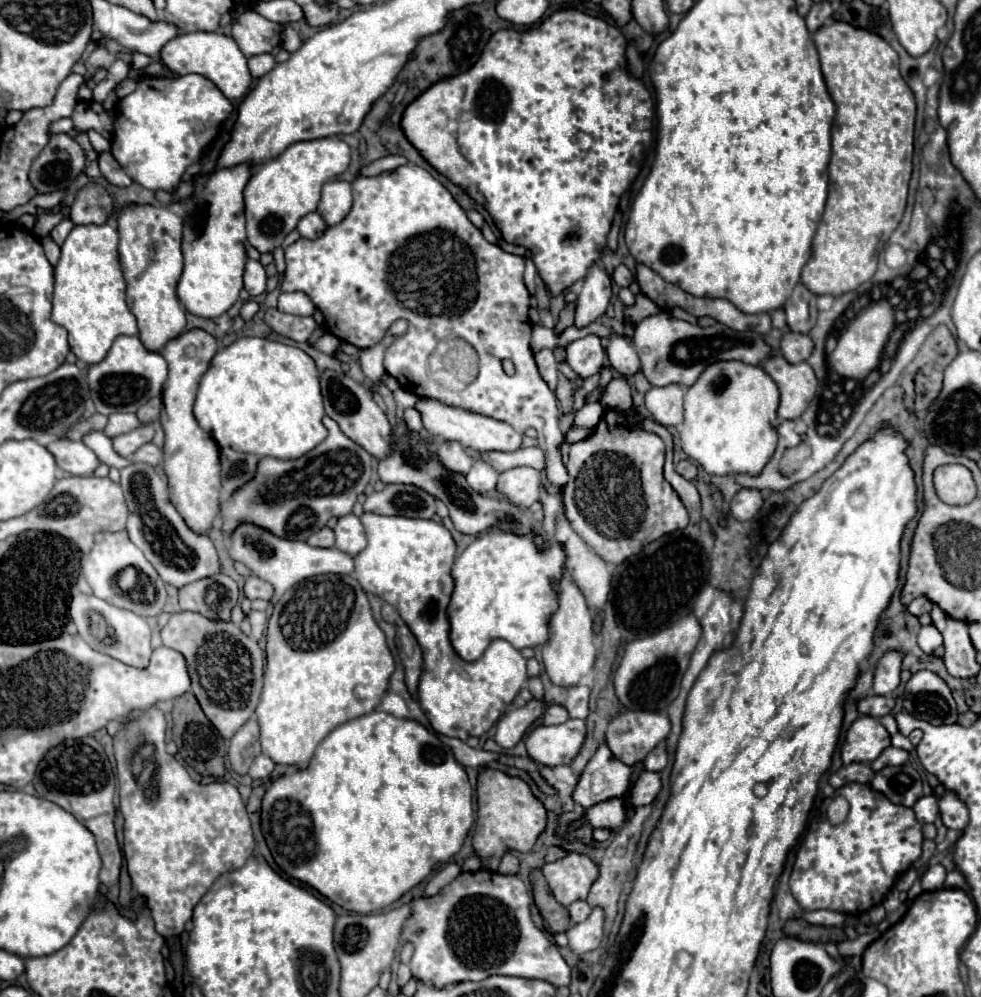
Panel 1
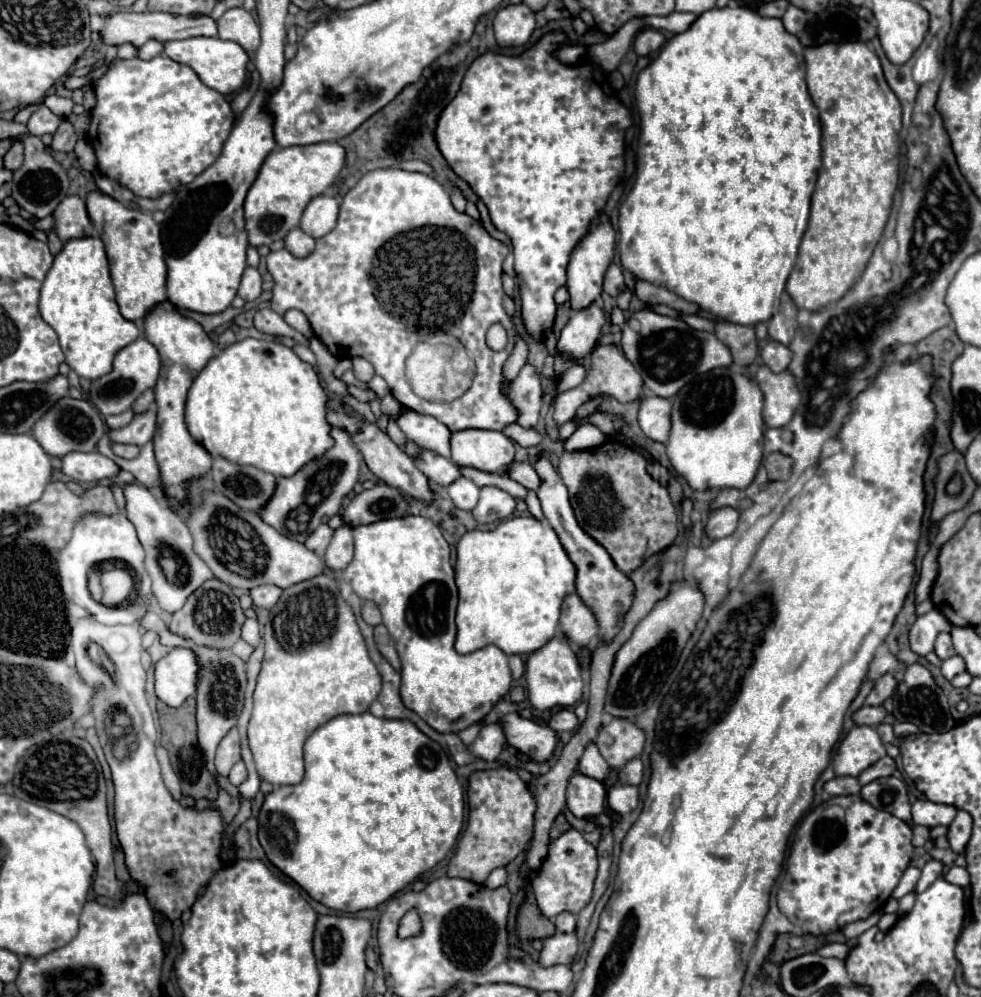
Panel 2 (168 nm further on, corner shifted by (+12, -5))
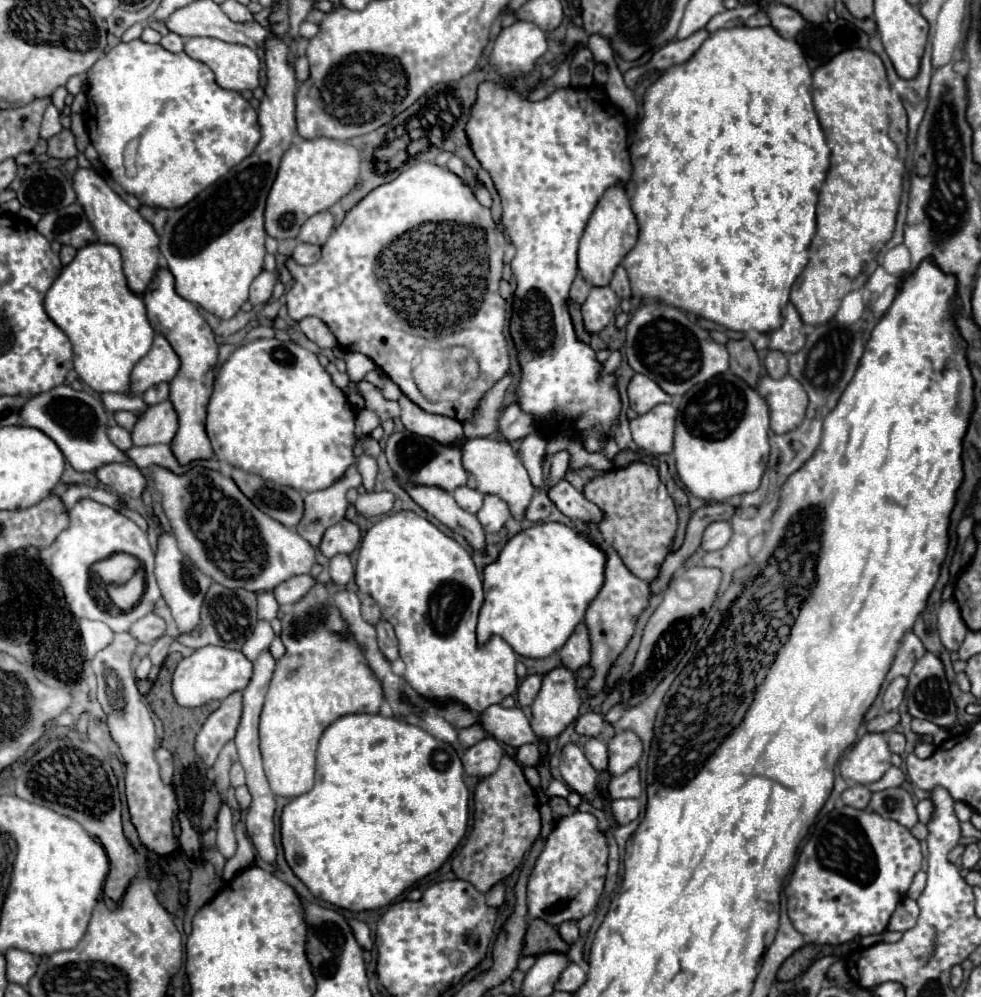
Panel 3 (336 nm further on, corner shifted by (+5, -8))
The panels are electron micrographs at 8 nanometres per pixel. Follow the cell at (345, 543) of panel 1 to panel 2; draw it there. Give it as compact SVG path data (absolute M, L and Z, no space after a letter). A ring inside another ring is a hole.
M342 525L334 531L334 537L326 549L324 561L328 569L332 571L342 571L346 565L352 561L354 553L354 539L352 539L352 529L348 525Z

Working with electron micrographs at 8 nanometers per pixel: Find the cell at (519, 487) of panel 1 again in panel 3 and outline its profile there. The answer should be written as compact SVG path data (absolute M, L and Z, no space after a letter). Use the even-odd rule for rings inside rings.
M487 494L483 508L477 512L477 520L481 522L485 532L501 530L509 518L511 518L511 510L507 508L507 502L495 494Z

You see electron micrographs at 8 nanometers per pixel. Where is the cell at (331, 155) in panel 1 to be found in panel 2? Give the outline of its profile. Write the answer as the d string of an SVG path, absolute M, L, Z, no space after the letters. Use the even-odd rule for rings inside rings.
M316 143L316 145L302 145L302 147L276 147L264 161L258 179L254 181L254 185L248 191L246 203L244 203L244 213L246 213L246 231L248 231L248 241L252 247L260 247L260 245L270 245L278 239L284 239L288 235L288 231L292 231L306 205L318 197L324 195L324 191L336 181L338 173L342 171L346 161L346 151L342 145L338 143Z

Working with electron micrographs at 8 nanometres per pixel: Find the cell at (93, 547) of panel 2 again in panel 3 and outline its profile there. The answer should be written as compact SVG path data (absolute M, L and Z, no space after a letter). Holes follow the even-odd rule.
M79 500L69 510L69 516L71 516L69 528L63 530L49 548L41 550L43 564L49 568L51 576L61 584L65 600L67 600L71 612L77 618L101 620L113 632L125 632L125 630L129 630L131 624L135 622L135 608L129 610L129 612L125 612L125 614L111 616L111 612L107 608L107 598L103 594L103 588L99 590L99 594L91 590L91 582L89 582L89 578L91 578L91 566L95 562L103 560L103 558L109 558L111 554L117 554L117 552L125 552L125 554L135 556L143 564L145 578L147 578L147 596L137 604L137 610L143 612L143 614L151 612L153 604L157 602L157 598L161 596L161 592L159 592L157 582L153 578L153 550L149 546L147 534L133 520L129 520L123 514L119 514L115 508L103 506L99 502L93 502L93 500Z

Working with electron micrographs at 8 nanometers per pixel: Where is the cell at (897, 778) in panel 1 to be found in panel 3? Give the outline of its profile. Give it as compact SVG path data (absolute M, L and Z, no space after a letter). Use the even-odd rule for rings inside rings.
M887 788L883 792L875 792L871 796L869 808L883 818L903 824L905 828L913 828L917 824L915 804L905 788Z

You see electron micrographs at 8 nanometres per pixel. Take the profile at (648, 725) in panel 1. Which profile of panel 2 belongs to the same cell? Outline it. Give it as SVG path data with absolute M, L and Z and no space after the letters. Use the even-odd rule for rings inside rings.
M614 719L612 723L604 725L596 737L600 755L612 769L620 769L630 759L638 757L642 753L644 741L644 731L626 719Z

